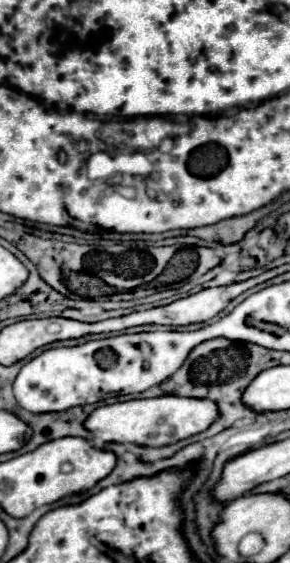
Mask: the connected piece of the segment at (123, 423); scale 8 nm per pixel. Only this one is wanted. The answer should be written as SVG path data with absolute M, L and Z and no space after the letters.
M163 395L157 399L139 399L97 407L87 419L85 429L103 441L135 443L145 447L165 447L205 431L217 419L217 405L207 399L187 399L177 395Z

